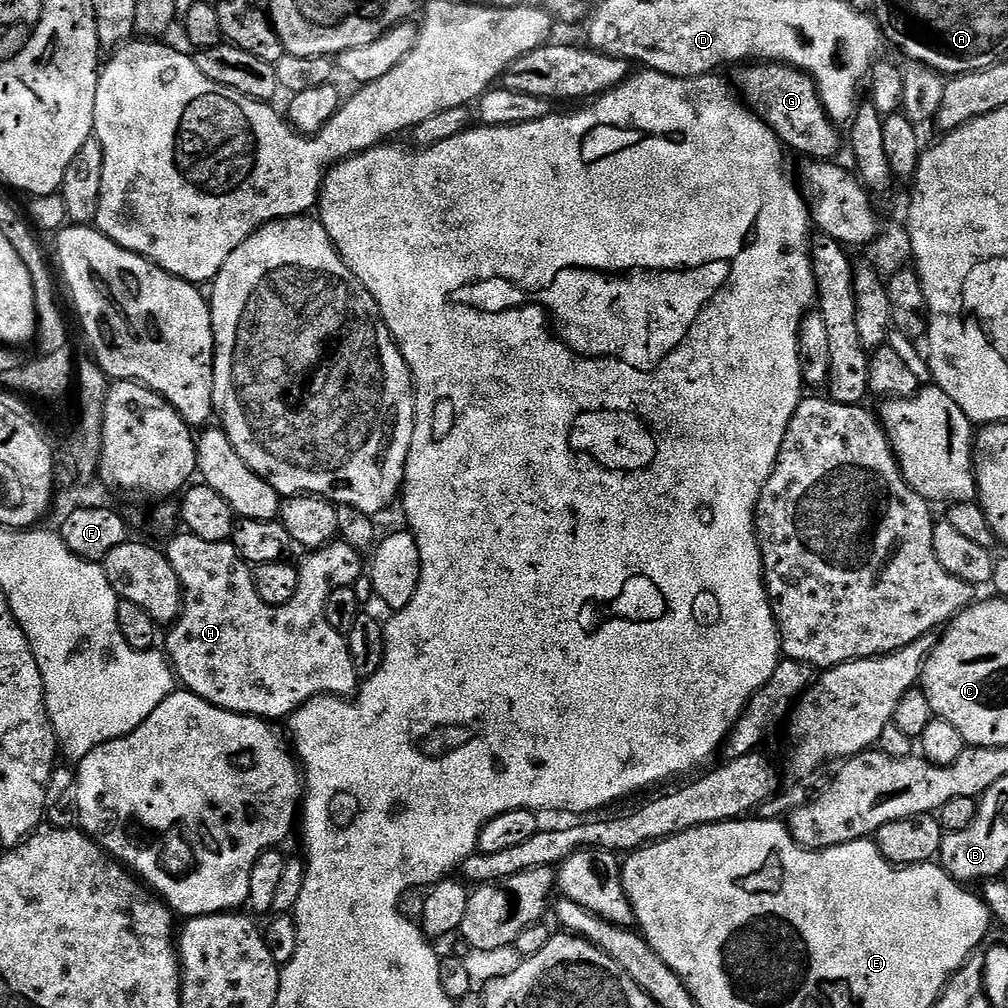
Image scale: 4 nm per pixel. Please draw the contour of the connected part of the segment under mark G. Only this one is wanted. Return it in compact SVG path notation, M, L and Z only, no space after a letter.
M752 62L737 67L735 72L734 87L744 103L763 116L791 151L793 148L812 160L827 161L835 157L832 155L840 148L841 129L828 119L828 111L820 100L820 89L811 76L775 62Z

